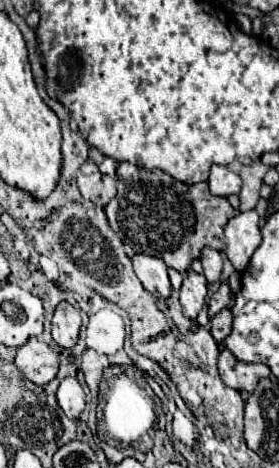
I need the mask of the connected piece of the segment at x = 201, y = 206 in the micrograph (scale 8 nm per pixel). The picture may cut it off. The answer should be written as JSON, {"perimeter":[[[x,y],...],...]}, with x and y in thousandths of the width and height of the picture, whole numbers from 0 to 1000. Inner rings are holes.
{"perimeter":[[[427,348],[419,357],[419,429],[441,515],[484,541],[570,549],[649,583],[677,575],[677,562],[720,545],[735,524],[778,536],[806,532],[799,489],[842,459],[806,421],[756,417],[742,391],[663,395],[570,361],[513,361],[470,348]]]}

